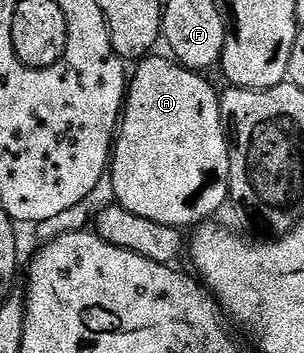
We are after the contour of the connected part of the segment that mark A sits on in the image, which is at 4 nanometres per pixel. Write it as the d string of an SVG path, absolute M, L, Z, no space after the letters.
M158 53L151 54L149 57L141 60L141 62L135 66L138 68L136 68L135 71L133 68L132 74L129 76L128 90L126 92L126 102L124 104L124 110L120 120L120 130L114 140L114 150L112 152L110 166L108 168L108 187L110 183L111 189L114 190L115 197L118 198L115 199L117 206L128 209L128 213L136 213L136 217L148 217L148 221L156 221L160 225L168 225L169 227L176 227L179 229L190 229L195 225L201 225L207 221L213 220L215 218L214 214L216 214L222 206L227 206L230 197L230 140L226 134L226 124L222 121L222 100L220 98L219 92L217 90L214 92L213 85L210 84L208 80L206 80L207 76L205 74L192 71L189 67L183 67L181 63L175 61L173 58L165 58L166 59L161 59L161 57L158 56Z

